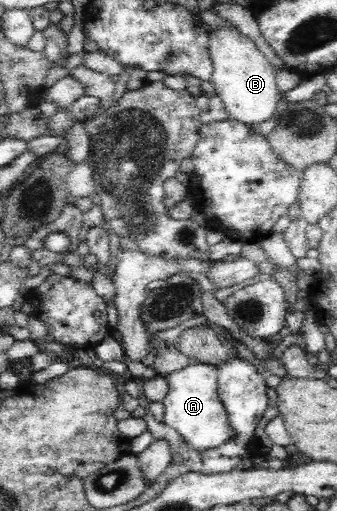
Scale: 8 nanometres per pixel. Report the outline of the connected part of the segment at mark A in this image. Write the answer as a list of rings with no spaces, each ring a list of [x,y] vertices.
[[[192,362],[184,368],[164,374],[168,381],[168,394],[163,398],[164,424],[171,426],[196,451],[220,447],[232,438],[228,411],[218,392],[218,369],[213,364]]]

